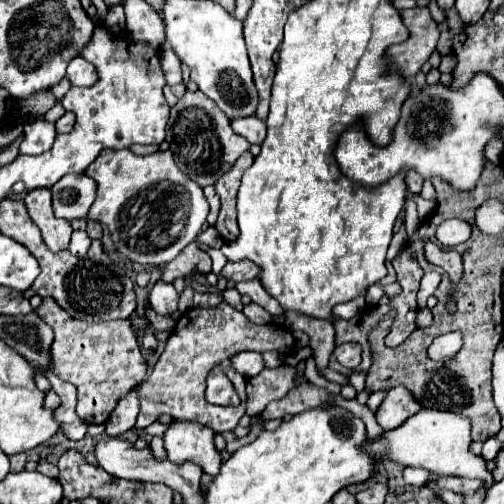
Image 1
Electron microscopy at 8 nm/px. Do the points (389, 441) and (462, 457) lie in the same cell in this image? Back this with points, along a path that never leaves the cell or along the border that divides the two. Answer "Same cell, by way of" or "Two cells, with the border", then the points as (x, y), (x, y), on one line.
Same cell, by way of (426, 451)

